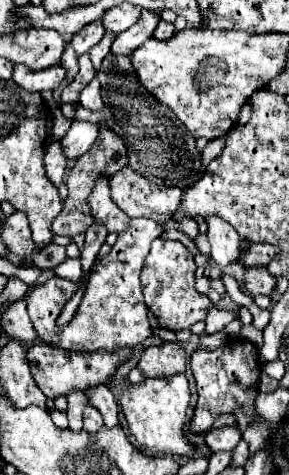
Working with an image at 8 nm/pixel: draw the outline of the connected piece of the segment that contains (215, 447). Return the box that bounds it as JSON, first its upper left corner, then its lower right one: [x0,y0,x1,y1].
[205,425,241,451]

